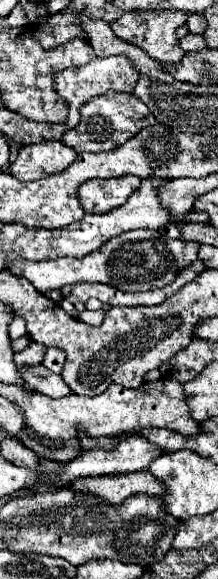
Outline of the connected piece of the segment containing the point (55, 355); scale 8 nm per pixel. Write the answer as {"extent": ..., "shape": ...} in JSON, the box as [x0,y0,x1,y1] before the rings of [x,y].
{"extent":[43,347,66,373],"shape":[[[50,347],[45,353],[45,361],[43,361],[43,365],[45,365],[49,371],[53,371],[53,373],[61,373],[65,359],[66,354],[63,350]]]}

